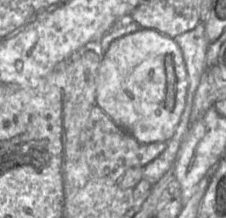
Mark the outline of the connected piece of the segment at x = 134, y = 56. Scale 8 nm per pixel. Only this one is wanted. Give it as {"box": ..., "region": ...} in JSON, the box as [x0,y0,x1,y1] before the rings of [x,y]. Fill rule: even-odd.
{"box":[96,28,188,143],"region":[[[138,28],[138,31],[114,40],[104,52],[97,76],[96,105],[99,106],[120,128],[131,134],[140,143],[167,142],[176,131],[186,106],[188,92],[188,75],[180,47],[173,38],[153,29]]]}

